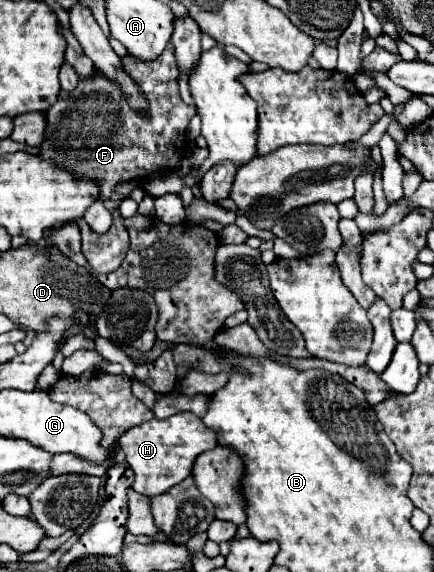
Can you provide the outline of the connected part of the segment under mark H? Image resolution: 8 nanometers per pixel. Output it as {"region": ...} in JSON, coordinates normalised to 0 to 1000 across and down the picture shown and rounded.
{"region":[[[412,720],[385,734],[353,731],[302,748],[302,755],[274,766],[274,776],[293,797],[297,815],[311,825],[306,853],[334,867],[362,867],[389,860],[422,836],[431,836],[440,829],[449,801],[463,790],[500,780],[500,762],[445,720]]]}

